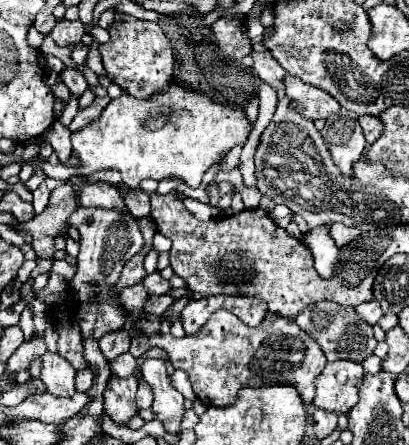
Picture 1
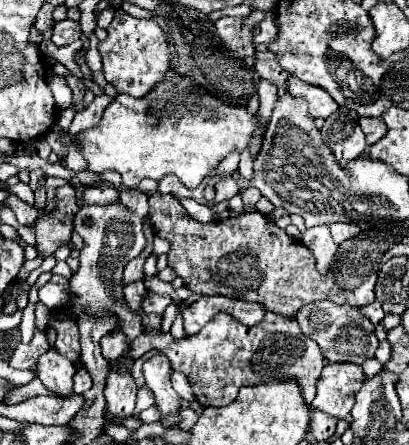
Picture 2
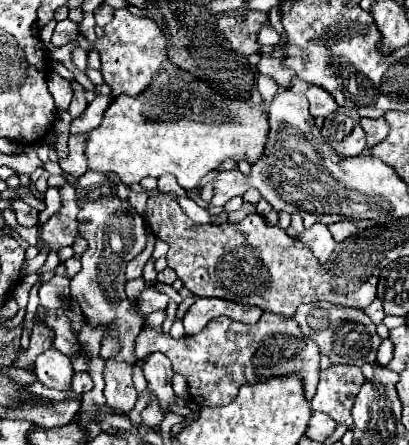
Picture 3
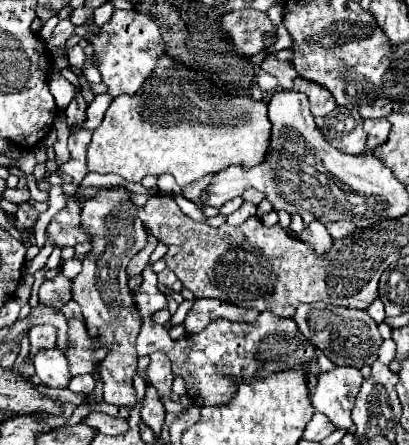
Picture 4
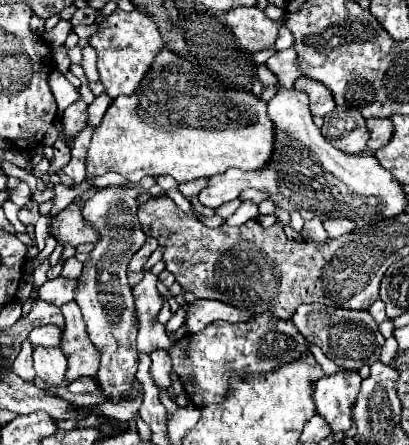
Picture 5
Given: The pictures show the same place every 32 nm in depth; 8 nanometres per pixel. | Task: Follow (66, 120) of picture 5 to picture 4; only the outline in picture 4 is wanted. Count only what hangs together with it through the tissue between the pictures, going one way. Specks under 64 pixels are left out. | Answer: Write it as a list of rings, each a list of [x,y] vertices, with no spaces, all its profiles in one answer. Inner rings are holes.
[[[76,88],[76,98],[72,100],[72,104],[64,110],[66,114],[66,124],[68,124],[68,130],[74,130],[78,126],[82,126],[82,122],[86,120],[86,102],[80,94],[80,88]]]

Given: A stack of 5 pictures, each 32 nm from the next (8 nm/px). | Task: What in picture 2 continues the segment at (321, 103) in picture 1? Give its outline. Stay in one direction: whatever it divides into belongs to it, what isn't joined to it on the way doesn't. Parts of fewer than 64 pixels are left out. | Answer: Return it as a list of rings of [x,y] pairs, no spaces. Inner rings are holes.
[[[292,76],[292,80],[288,82],[288,92],[292,92],[292,96],[304,96],[308,100],[312,118],[326,118],[332,112],[336,112],[336,108],[338,108],[338,104],[326,90],[306,84],[296,76]]]

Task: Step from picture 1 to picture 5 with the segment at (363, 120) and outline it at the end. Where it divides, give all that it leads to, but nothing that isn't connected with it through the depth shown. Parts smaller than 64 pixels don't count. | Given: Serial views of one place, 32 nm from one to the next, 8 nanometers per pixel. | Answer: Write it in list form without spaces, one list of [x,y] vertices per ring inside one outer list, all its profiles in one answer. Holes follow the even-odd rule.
[[[370,118],[368,120],[368,130],[370,130],[370,140],[368,140],[368,148],[372,152],[384,148],[390,140],[392,140],[392,122],[388,118]]]

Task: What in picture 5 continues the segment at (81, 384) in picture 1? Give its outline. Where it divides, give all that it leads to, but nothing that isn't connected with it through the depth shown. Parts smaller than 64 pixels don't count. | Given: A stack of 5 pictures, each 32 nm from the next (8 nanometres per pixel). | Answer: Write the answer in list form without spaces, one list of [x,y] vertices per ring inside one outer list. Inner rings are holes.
[[[84,376],[84,378],[78,378],[78,380],[74,380],[70,386],[68,386],[68,390],[70,392],[74,392],[74,394],[84,394],[84,392],[94,392],[98,388],[98,384],[96,384],[96,380],[94,378],[90,378],[90,376]]]

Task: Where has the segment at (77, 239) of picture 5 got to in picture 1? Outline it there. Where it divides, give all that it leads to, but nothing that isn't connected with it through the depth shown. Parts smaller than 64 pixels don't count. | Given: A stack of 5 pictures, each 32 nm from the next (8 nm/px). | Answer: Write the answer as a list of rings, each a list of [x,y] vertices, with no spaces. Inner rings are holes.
[[[70,182],[58,186],[46,210],[32,218],[30,222],[18,224],[18,230],[26,230],[32,234],[32,248],[36,250],[38,258],[54,258],[54,240],[58,236],[68,236],[68,216],[76,210],[76,192]]]

